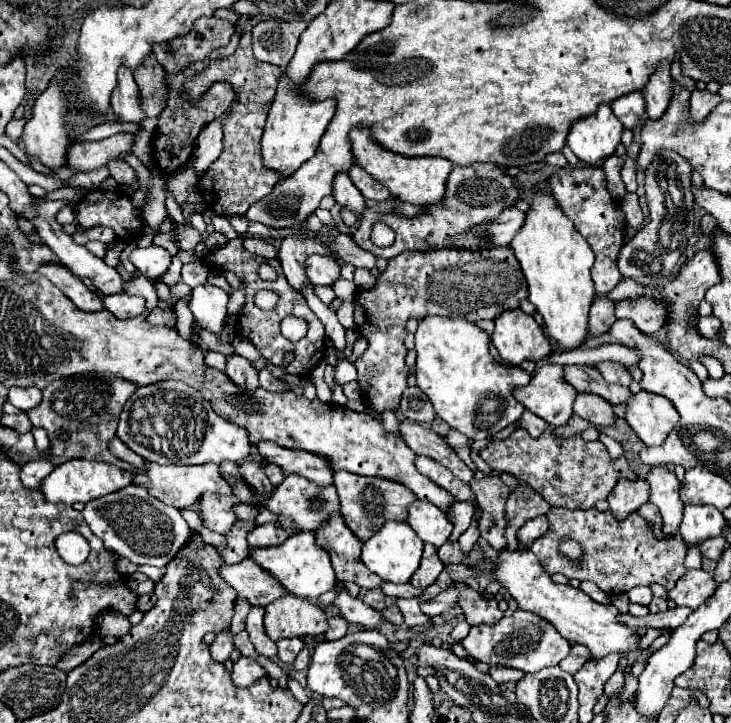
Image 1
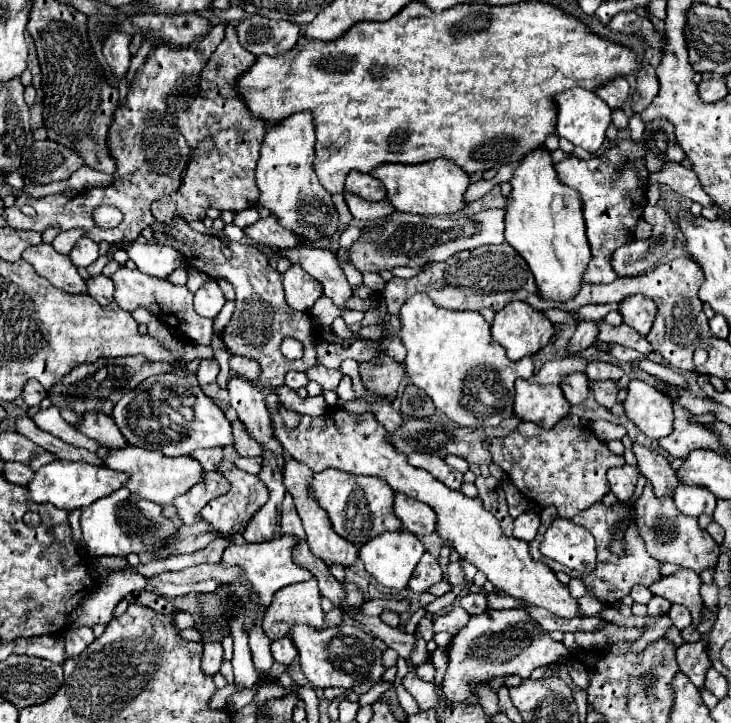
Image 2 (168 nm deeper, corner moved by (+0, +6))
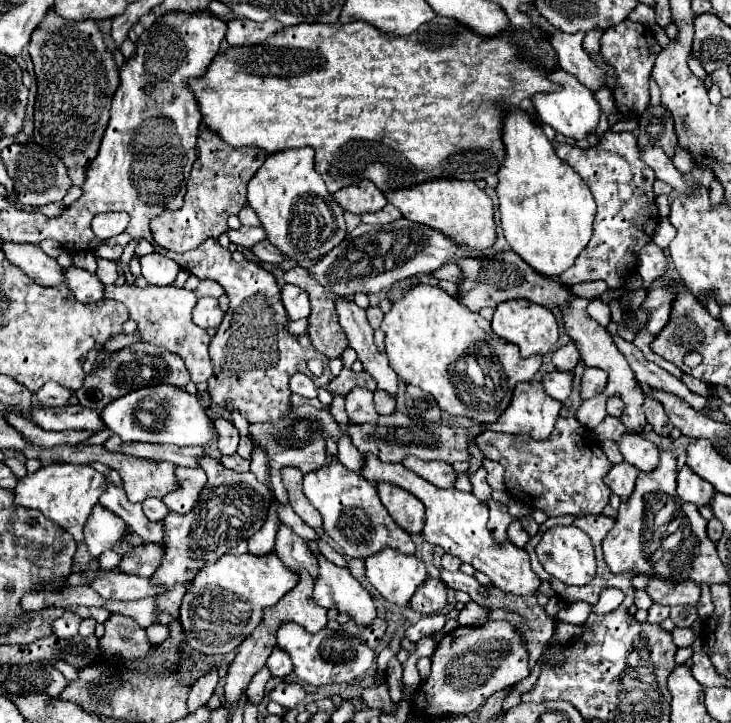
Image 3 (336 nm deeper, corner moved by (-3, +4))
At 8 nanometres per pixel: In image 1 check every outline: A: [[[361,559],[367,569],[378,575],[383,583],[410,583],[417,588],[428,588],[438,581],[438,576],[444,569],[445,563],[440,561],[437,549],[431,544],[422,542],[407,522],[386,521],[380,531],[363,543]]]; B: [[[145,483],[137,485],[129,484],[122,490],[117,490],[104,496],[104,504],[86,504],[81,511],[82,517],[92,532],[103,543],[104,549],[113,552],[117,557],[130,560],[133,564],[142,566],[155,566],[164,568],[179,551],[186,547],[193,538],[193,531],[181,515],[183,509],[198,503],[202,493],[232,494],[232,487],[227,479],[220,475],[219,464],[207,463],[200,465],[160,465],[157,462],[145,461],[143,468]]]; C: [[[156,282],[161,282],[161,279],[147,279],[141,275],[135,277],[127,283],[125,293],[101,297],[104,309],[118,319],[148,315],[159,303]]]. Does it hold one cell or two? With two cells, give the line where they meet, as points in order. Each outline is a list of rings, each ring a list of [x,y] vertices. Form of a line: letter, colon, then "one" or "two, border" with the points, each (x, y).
A: two, border (425, 543), (422, 548), (419, 565), (411, 575), (409, 582)
B: two, border (144, 485), (145, 489), (153, 497), (181, 510)
C: two, border (125, 293), (129, 292), (139, 295), (144, 300), (144, 307), (148, 311)

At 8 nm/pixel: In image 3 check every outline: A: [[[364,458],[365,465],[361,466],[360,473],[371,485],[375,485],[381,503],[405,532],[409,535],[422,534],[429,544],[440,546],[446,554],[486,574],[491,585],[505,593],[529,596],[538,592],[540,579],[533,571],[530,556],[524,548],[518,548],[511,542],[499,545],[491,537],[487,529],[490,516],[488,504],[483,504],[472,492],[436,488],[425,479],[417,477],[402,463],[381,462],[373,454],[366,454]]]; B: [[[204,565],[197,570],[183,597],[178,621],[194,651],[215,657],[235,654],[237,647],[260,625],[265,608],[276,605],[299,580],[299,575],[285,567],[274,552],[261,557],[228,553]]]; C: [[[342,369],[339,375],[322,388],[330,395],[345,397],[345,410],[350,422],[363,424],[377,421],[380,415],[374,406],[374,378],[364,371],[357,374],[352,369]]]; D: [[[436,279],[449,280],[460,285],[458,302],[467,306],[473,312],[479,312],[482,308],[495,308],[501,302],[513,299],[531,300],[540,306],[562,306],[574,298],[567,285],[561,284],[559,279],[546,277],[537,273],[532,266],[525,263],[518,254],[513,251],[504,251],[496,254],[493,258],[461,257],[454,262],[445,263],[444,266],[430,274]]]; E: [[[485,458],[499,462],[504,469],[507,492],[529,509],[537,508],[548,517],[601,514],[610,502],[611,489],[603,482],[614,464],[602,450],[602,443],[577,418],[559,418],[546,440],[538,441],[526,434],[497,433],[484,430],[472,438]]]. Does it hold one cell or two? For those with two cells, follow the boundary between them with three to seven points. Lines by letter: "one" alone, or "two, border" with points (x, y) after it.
A: two, border (373, 484), (382, 480), (400, 485), (422, 503), (424, 519), (420, 533)
B: one
C: two, border (372, 391), (366, 387), (355, 386), (346, 397)
D: two, border (455, 262), (462, 272), (463, 278), (460, 284)
E: one

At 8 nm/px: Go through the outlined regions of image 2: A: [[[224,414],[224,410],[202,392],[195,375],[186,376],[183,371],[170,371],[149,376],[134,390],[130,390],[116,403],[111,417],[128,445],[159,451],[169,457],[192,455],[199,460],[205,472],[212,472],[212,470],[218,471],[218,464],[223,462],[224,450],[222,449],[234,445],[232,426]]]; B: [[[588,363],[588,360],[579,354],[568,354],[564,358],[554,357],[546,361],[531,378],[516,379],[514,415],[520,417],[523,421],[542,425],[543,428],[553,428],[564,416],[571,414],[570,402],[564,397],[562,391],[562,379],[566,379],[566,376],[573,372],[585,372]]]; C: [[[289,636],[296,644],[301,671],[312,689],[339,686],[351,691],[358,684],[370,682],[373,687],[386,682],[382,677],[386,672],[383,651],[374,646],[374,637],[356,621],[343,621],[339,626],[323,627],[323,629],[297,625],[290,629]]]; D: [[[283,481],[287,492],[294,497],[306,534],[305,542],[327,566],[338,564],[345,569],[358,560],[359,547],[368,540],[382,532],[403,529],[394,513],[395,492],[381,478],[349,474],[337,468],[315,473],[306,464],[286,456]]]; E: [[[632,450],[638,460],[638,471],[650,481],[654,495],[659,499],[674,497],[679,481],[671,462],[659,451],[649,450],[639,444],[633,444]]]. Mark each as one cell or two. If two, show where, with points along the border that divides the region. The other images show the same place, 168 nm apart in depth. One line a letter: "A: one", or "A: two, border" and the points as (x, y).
A: two, border (222, 448), (219, 446), (201, 448), (195, 450), (192, 454)
B: one
C: one
D: two, border (314, 472), (311, 488), (317, 502), (325, 510), (332, 527), (358, 547)
E: one

